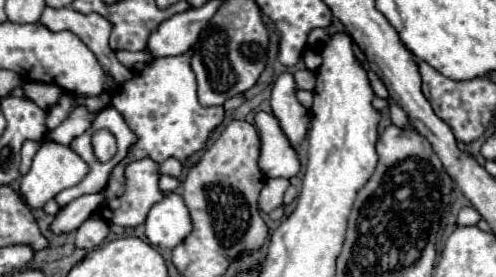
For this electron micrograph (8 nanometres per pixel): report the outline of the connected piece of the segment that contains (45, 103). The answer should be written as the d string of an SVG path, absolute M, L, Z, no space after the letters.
M26 81L22 89L26 97L30 97L44 111L48 111L62 95L62 89L58 89L58 85L46 85L46 83L34 83L34 81Z

